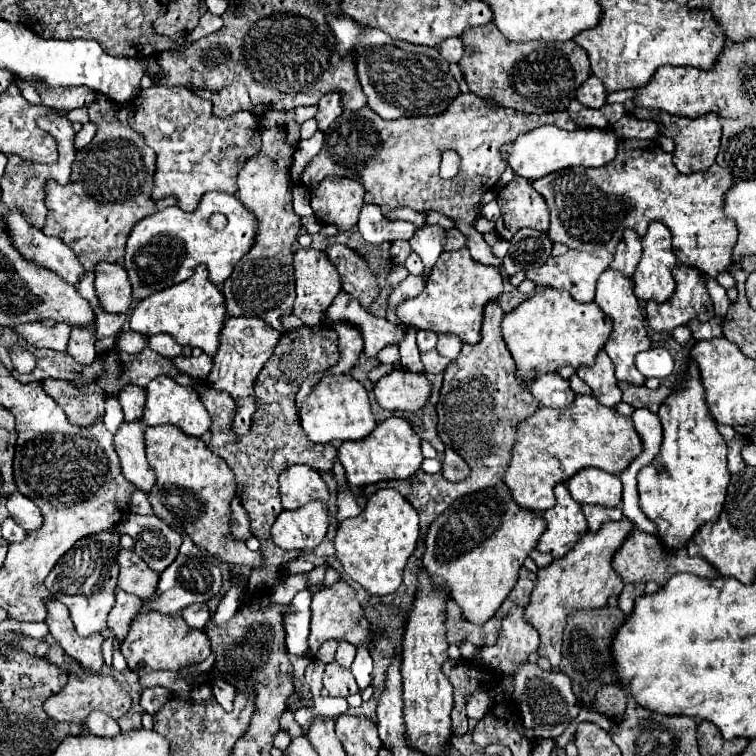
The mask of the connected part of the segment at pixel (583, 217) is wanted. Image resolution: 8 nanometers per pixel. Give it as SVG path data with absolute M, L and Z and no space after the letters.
M620 140L618 142L618 154L616 158L604 166L604 168L568 168L560 170L556 174L548 174L536 182L532 182L532 188L544 196L552 220L548 236L552 242L562 242L568 248L594 252L596 248L608 248L608 252L614 252L622 232L632 228L640 236L646 234L646 228L652 220L658 220L666 224L672 232L674 240L674 254L682 264L694 266L708 274L712 280L724 270L728 270L734 262L732 248L738 240L738 228L732 218L724 214L724 194L734 186L732 174L714 164L706 172L696 174L680 174L672 162L672 154L664 152L656 140Z

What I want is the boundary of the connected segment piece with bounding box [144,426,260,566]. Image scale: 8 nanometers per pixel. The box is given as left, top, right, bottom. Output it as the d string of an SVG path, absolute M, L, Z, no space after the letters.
M176 426L146 428L146 456L156 472L156 482L148 492L148 502L158 518L176 524L192 542L220 562L260 566L260 554L246 548L242 540L230 534L230 502L236 494L232 470L218 454L210 452L200 438L186 436Z

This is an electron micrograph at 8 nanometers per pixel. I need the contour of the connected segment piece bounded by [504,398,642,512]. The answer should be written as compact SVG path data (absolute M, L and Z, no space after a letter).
M594 398L588 400L578 400L572 402L570 406L562 410L552 410L552 408L538 408L536 414L520 422L518 434L516 434L516 446L514 446L514 458L506 470L504 482L512 490L514 500L528 510L534 512L544 512L556 504L554 498L554 486L558 482L570 480L576 472L584 468L600 468L610 474L620 474L624 472L630 462L642 452L642 440L634 428L634 422L630 416L620 416L614 408L604 408L600 402Z

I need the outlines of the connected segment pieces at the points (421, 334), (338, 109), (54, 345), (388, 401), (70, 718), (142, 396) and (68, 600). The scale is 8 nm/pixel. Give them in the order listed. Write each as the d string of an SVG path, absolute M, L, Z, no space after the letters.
M418 330L418 348L420 352L424 350L432 350L438 342L438 334L432 330Z
M328 92L320 102L318 102L318 128L326 130L338 116L342 114L342 96L340 92Z
M30 322L24 326L14 328L24 340L36 348L50 348L50 350L65 351L68 338L70 338L70 326L68 324L56 324L56 326L44 326L42 322Z
M394 370L374 386L376 402L394 412L418 412L426 406L432 394L432 384L424 374Z
M66 656L66 664L72 666L70 672L68 672L68 684L58 694L54 694L52 698L48 698L44 702L44 712L50 718L54 718L58 722L84 724L84 718L88 718L88 714L94 712L94 710L106 712L112 718L120 718L132 708L132 698L128 696L128 690L118 680L114 680L108 674L90 674L86 668L82 668L70 656Z
M128 384L128 386L124 386L124 390L120 390L118 398L120 398L122 410L124 410L126 422L142 418L142 410L144 410L144 404L146 404L146 388Z
M116 528L82 538L80 542L76 542L76 546L72 546L72 550L68 550L68 554L64 554L64 558L60 558L60 562L52 568L44 582L52 596L68 606L70 618L80 636L90 636L108 628L106 618L114 606L114 588L118 578L116 546L120 546Z

